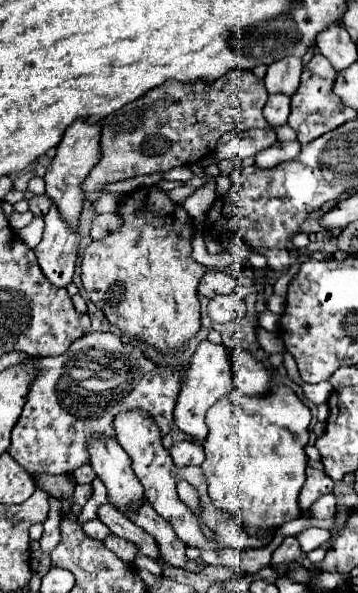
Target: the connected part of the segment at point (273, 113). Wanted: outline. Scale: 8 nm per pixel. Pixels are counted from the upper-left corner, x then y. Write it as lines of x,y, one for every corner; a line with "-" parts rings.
271,94
269,100
267,100
267,104
265,104
263,116
273,126
285,124
287,116
289,116
289,104
291,104
291,98
287,94

